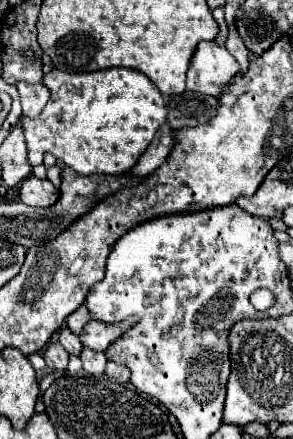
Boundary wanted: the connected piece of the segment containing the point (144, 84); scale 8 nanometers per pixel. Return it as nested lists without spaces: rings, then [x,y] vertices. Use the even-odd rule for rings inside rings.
[[[106,68],[86,72],[86,74],[68,74],[62,70],[52,70],[42,80],[50,88],[50,100],[40,116],[24,118],[22,128],[28,144],[28,160],[32,166],[42,164],[44,152],[54,154],[66,166],[82,176],[90,174],[124,174],[128,172],[138,156],[148,148],[156,130],[166,122],[168,108],[160,90],[150,82],[148,76],[130,68]]]

